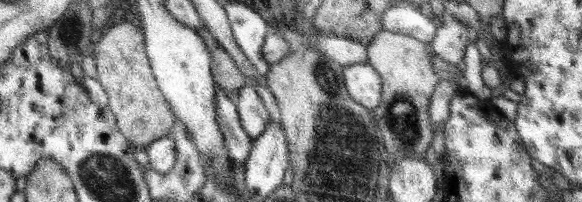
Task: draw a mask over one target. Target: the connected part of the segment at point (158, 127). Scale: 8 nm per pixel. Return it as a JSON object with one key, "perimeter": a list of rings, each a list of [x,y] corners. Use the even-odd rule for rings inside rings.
{"perimeter":[[[122,18],[106,27],[100,40],[90,49],[96,66],[95,78],[108,95],[107,107],[113,112],[118,130],[135,149],[148,148],[154,140],[166,137],[169,128],[177,122],[157,80],[145,52],[142,28]]]}

